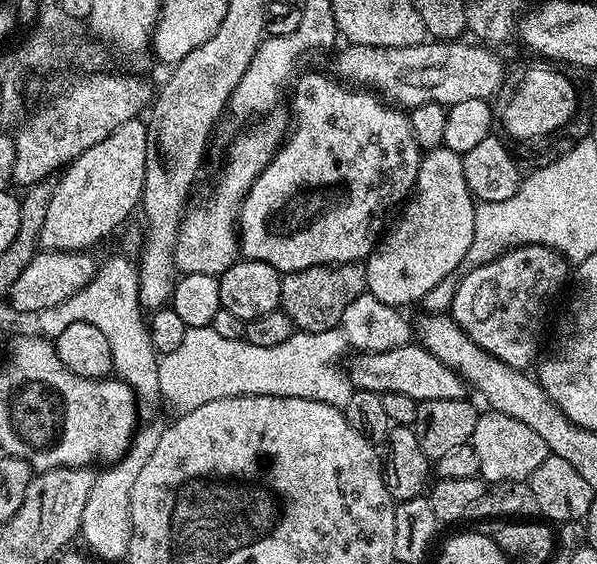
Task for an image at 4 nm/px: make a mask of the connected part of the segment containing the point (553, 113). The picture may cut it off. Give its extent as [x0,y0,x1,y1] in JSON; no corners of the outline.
[499,69,577,141]

